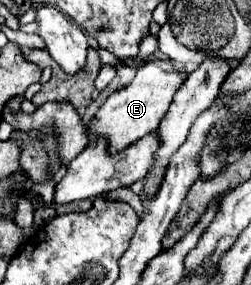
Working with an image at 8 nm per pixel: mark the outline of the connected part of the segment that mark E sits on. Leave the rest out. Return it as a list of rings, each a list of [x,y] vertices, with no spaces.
[[[157,59],[145,61],[139,67],[135,79],[127,87],[111,93],[107,97],[107,101],[101,105],[95,119],[89,123],[89,139],[93,139],[95,135],[101,135],[101,133],[109,135],[111,151],[119,151],[119,147],[127,147],[127,143],[133,143],[135,139],[141,139],[143,135],[151,133],[153,129],[159,127],[163,115],[167,113],[167,109],[171,105],[175,91],[181,87],[183,81],[185,81],[183,71],[179,71],[179,69],[165,71],[163,61],[157,61]]]

